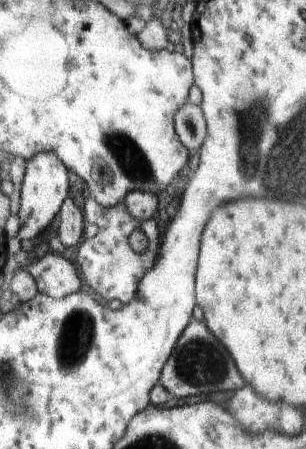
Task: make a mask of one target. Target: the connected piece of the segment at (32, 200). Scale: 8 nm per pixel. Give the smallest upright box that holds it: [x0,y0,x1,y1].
[18,152,72,240]

